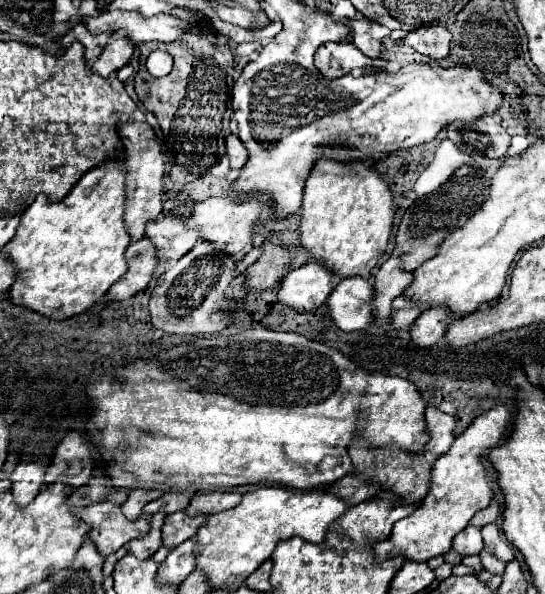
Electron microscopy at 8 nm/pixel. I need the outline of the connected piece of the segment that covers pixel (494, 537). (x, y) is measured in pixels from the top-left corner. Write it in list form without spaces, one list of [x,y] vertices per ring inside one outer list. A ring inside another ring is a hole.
[[[497,522],[493,524],[487,524],[485,528],[481,528],[481,534],[483,534],[483,542],[485,542],[485,550],[493,556],[497,556],[499,560],[503,562],[511,562],[515,558],[515,552],[513,552],[513,546],[507,542],[507,538],[503,536],[501,528]]]

